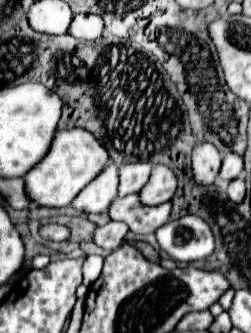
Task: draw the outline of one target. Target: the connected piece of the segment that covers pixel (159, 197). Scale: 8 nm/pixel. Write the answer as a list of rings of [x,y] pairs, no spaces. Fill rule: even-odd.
[[[156,164],[152,168],[150,180],[144,184],[144,188],[138,192],[140,202],[144,206],[160,206],[164,202],[170,202],[174,192],[176,192],[176,174],[164,166],[164,164]]]

